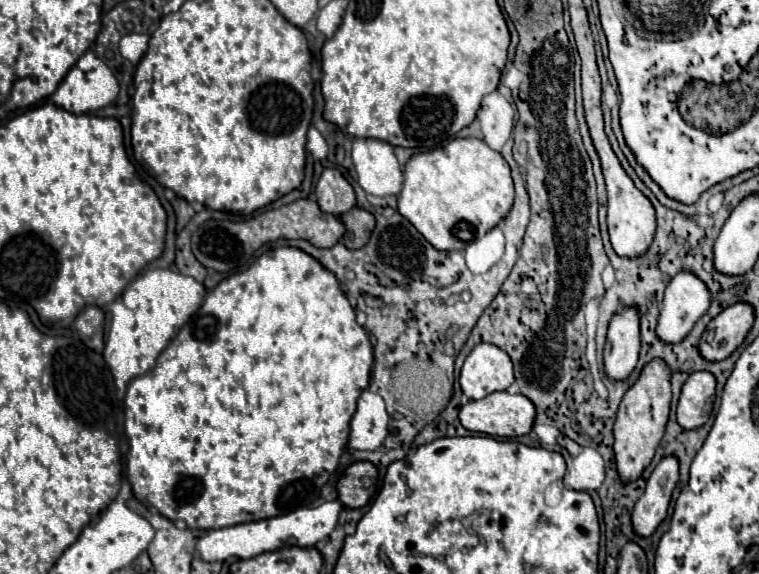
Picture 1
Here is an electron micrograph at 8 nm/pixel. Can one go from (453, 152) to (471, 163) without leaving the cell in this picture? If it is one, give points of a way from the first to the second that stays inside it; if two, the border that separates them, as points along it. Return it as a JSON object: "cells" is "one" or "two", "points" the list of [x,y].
{"cells":"one","points":[[462,154]]}

